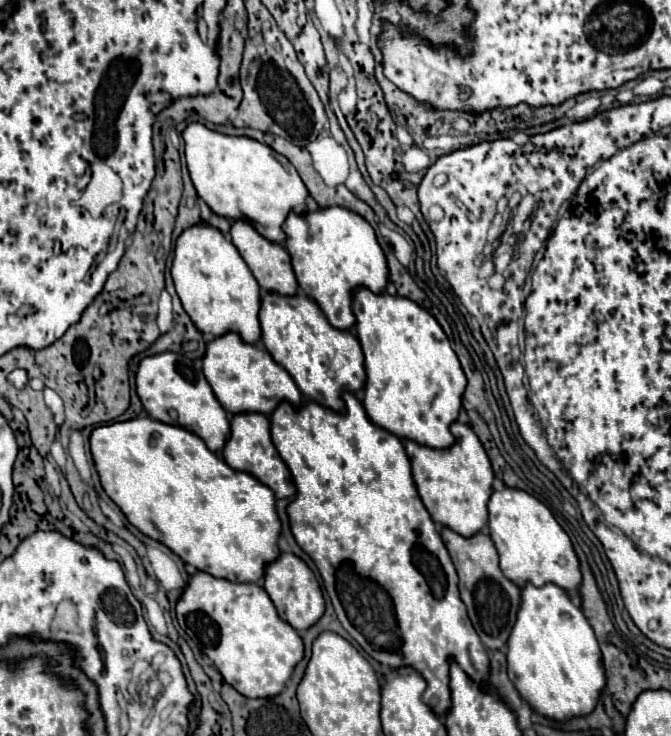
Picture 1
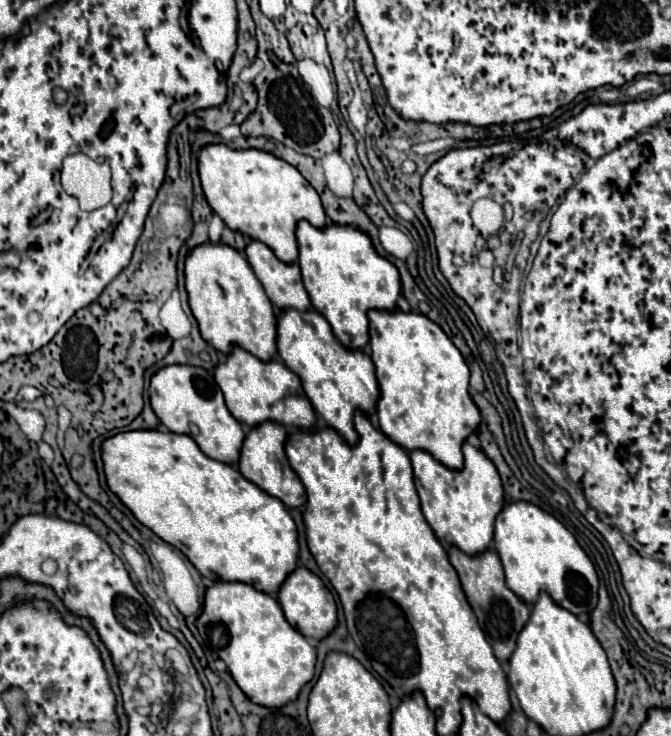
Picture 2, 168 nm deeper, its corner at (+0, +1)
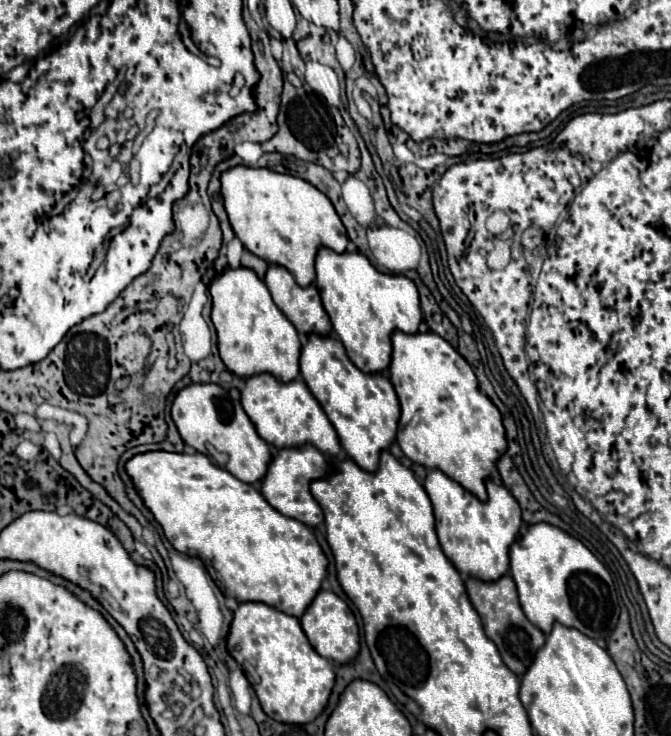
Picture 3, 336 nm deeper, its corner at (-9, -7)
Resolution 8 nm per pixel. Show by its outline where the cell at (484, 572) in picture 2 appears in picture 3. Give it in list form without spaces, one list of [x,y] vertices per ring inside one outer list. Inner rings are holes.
[[[508,574],[500,576],[500,580],[496,580],[496,582],[484,582],[484,580],[470,576],[470,578],[466,578],[466,592],[468,592],[476,612],[482,618],[486,636],[496,644],[504,664],[516,676],[522,676],[528,670],[528,664],[532,664],[532,656],[536,654],[536,648],[540,648],[546,638],[544,638],[544,632],[524,616],[520,602],[518,602],[514,580]]]

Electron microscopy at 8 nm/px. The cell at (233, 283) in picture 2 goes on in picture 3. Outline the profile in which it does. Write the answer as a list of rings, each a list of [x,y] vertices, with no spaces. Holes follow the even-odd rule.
[[[226,268],[210,286],[212,324],[218,336],[218,352],[222,362],[236,376],[248,378],[252,372],[272,372],[280,382],[294,380],[300,358],[300,338],[292,322],[274,304],[268,286],[250,268]]]

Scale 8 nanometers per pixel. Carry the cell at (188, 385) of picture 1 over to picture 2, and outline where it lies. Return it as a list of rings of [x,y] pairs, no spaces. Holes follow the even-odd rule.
[[[165,366],[153,378],[149,386],[151,406],[165,424],[175,434],[189,434],[193,440],[211,456],[213,460],[223,460],[225,464],[239,462],[239,444],[243,444],[245,430],[231,416],[225,406],[223,392],[213,380],[213,374],[195,366]]]

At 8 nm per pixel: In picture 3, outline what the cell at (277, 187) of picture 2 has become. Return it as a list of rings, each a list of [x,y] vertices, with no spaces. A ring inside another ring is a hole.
[[[234,166],[220,176],[220,194],[224,200],[226,214],[230,218],[234,234],[242,240],[244,248],[248,248],[252,254],[260,256],[268,264],[278,264],[290,270],[290,274],[296,278],[300,286],[308,286],[314,282],[314,258],[318,248],[326,246],[334,252],[344,252],[348,244],[346,228],[340,222],[332,202],[328,196],[324,196],[316,186],[312,186],[308,180],[290,176],[290,174],[278,174],[268,168],[250,168],[250,166]]]

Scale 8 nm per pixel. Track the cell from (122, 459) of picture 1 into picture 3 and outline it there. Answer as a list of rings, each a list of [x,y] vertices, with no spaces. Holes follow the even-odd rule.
[[[152,450],[136,454],[126,462],[126,472],[132,478],[144,506],[162,526],[168,542],[182,554],[192,552],[200,556],[208,574],[226,596],[232,596],[238,602],[264,602],[290,616],[302,616],[302,612],[320,590],[320,582],[326,576],[328,564],[320,544],[306,524],[280,514],[264,500],[254,484],[238,480],[228,470],[216,466],[202,452],[186,454]]]

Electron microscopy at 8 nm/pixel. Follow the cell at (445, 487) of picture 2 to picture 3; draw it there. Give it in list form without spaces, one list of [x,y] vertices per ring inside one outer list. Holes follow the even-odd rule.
[[[430,470],[426,474],[424,488],[432,500],[440,546],[452,564],[464,576],[480,576],[480,580],[496,580],[496,576],[504,576],[510,564],[508,548],[518,538],[522,528],[522,516],[516,498],[502,484],[494,484],[488,478],[488,500],[482,502],[440,470]]]

